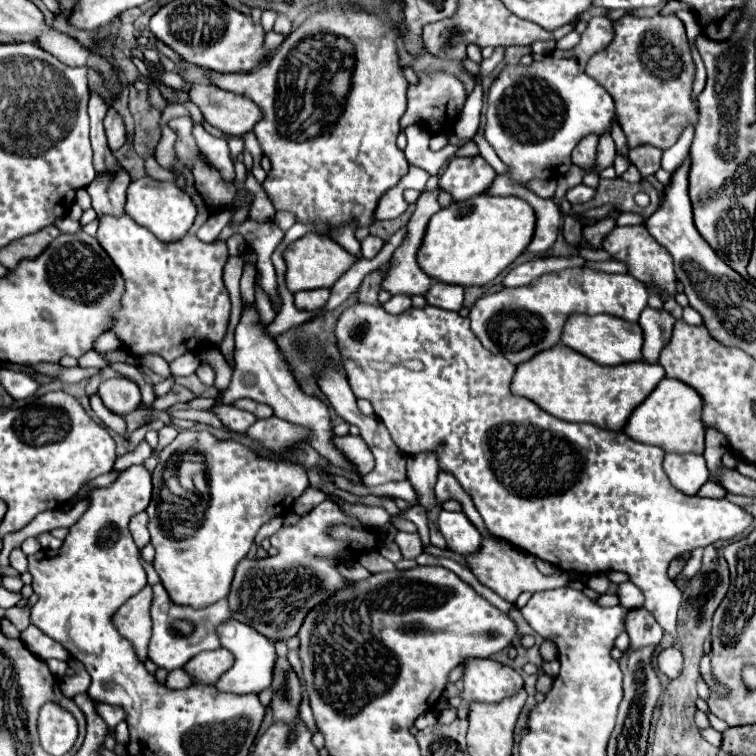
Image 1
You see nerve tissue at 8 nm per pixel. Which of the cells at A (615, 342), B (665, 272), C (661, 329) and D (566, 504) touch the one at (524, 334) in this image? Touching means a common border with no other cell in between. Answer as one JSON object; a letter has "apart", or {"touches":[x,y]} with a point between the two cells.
{"A":{"touches":[592,315]},"B":{"touches":[637,278]},"C":{"touches":[640,313]},"D":{"touches":[486,347]}}

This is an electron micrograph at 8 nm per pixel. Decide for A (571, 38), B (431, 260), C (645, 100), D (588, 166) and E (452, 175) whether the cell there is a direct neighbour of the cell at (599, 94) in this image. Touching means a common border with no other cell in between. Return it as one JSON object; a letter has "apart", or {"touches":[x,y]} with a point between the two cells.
{"A":{"touches":[572,47]},"B":{"touches":[529,205]},"C":{"touches":[597,81]},"D":{"touches":[578,143]},"E":{"touches":[491,184]}}

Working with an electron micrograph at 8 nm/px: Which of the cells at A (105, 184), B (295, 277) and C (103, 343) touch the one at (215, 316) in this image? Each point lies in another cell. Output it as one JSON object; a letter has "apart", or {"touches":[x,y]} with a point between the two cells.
{"A":{"touches":[112,215]},"B":"apart","C":{"touches":[117,338]}}

